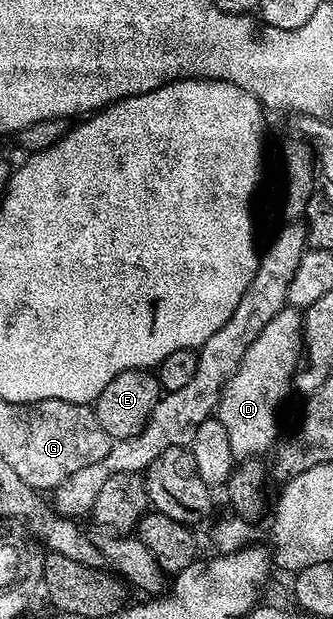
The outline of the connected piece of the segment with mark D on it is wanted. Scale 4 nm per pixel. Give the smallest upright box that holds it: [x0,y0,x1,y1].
[217,307,303,460]

